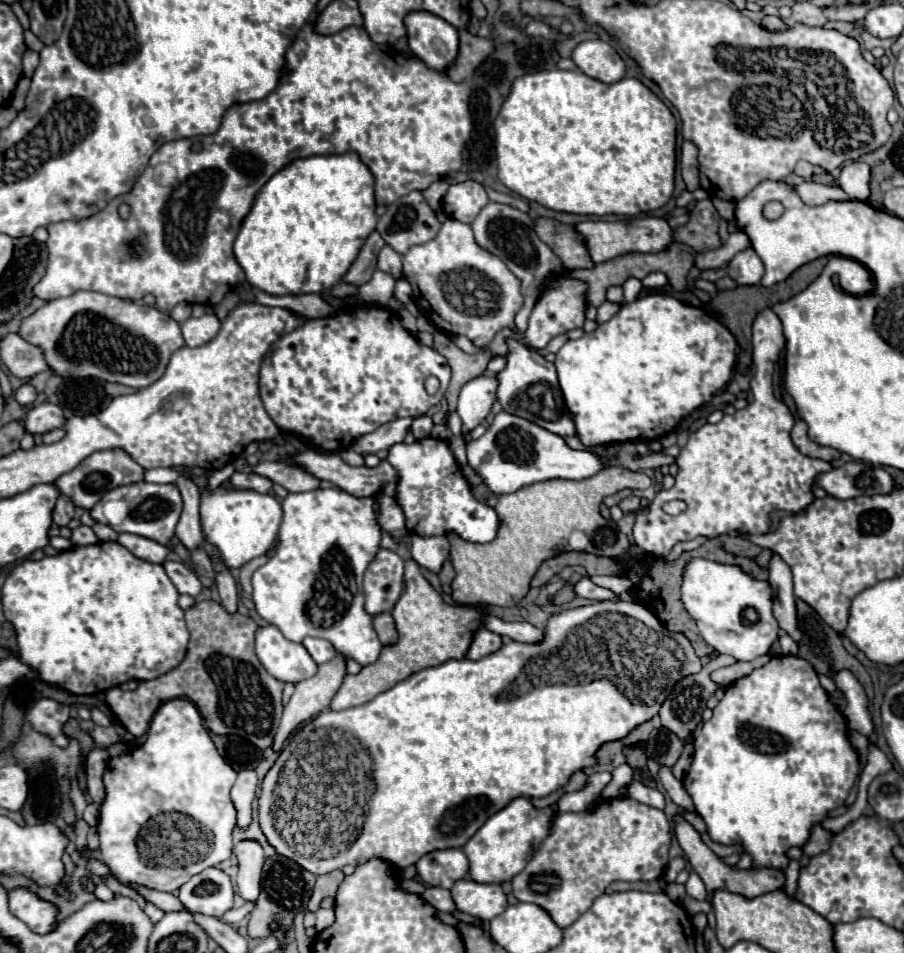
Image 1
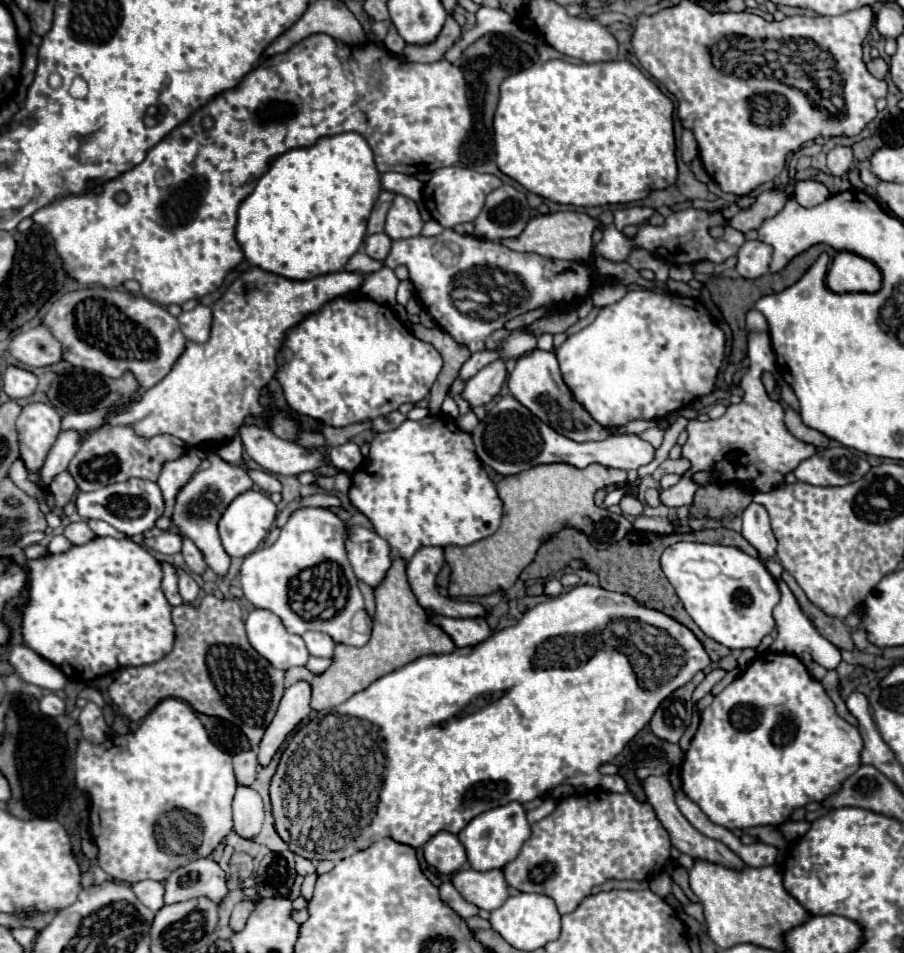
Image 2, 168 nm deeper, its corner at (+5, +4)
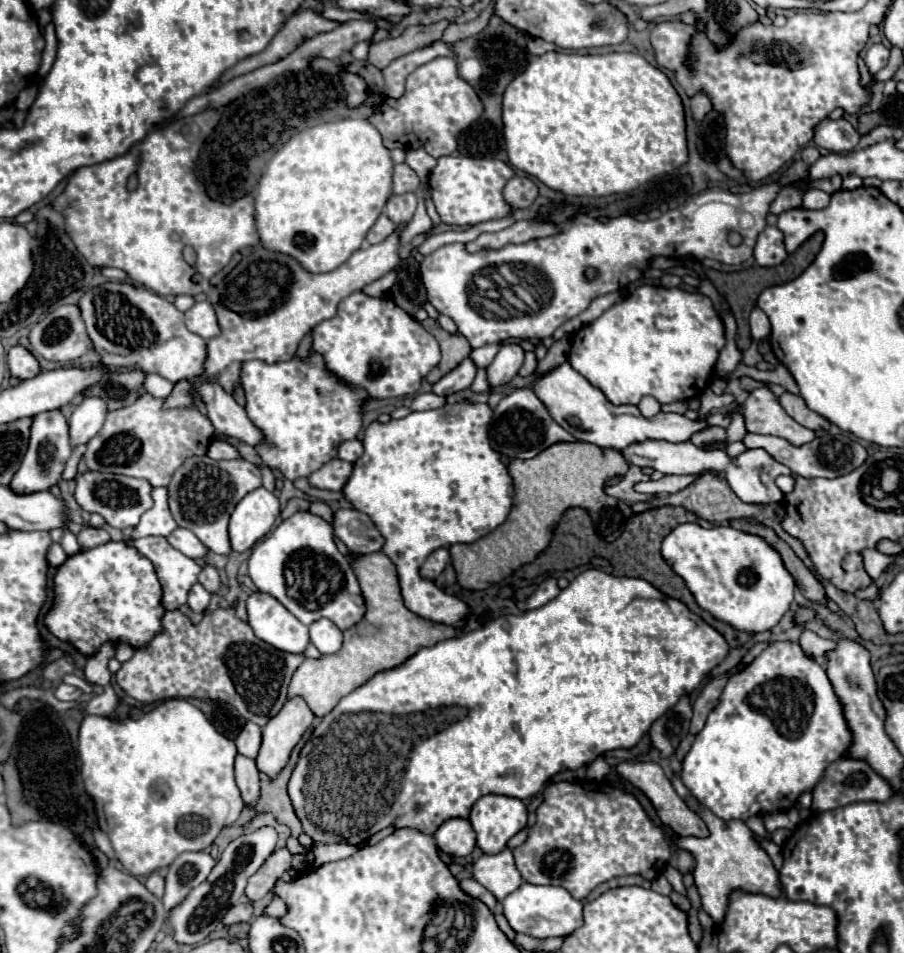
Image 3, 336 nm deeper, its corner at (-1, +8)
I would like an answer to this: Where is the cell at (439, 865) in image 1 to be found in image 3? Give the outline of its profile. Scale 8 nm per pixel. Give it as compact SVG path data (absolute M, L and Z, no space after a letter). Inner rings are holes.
M449 819L435 831L437 847L451 857L467 857L475 849L475 831L467 819Z

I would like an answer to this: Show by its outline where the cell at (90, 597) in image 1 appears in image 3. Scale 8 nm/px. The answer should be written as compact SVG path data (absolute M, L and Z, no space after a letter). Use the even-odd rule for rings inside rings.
M107 541L87 551L79 551L57 567L53 577L53 607L47 611L43 623L59 641L73 645L81 655L95 655L103 643L127 643L133 649L143 649L163 631L163 589L157 579L153 563L143 557L133 545L125 541Z

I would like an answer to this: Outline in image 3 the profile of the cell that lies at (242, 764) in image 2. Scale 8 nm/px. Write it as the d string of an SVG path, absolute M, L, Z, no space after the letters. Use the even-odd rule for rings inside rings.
M247 723L243 731L237 735L235 745L243 757L257 759L257 753L261 747L261 729L255 723Z

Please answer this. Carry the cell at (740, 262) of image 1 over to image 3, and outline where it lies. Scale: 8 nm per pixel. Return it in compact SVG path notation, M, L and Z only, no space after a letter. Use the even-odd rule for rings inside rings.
M765 227L765 231L761 231L757 237L753 257L761 267L779 265L787 257L787 251L783 247L783 233L777 227Z

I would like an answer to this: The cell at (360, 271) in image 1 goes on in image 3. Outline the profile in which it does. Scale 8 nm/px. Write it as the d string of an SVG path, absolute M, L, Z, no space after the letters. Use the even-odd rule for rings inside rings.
M395 165L395 171L393 171L393 195L403 195L403 193L409 193L409 191L415 191L419 185L419 179L417 175L405 165Z

